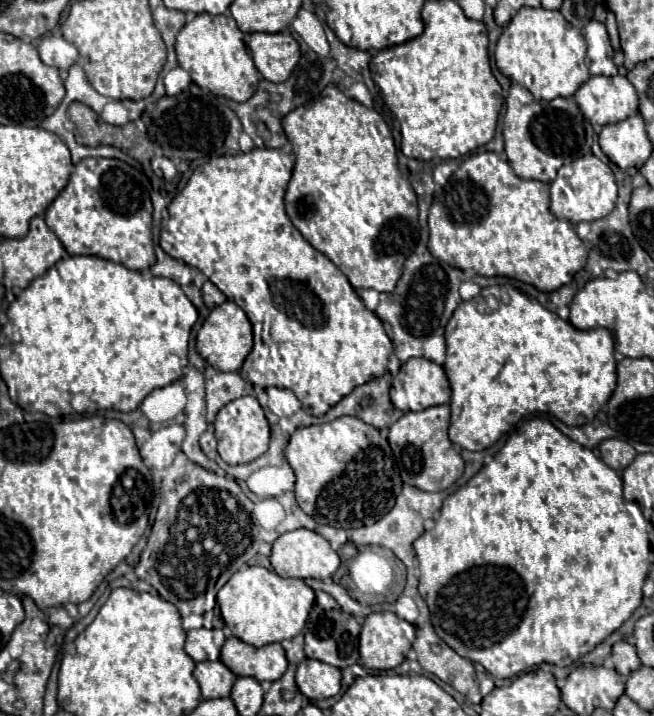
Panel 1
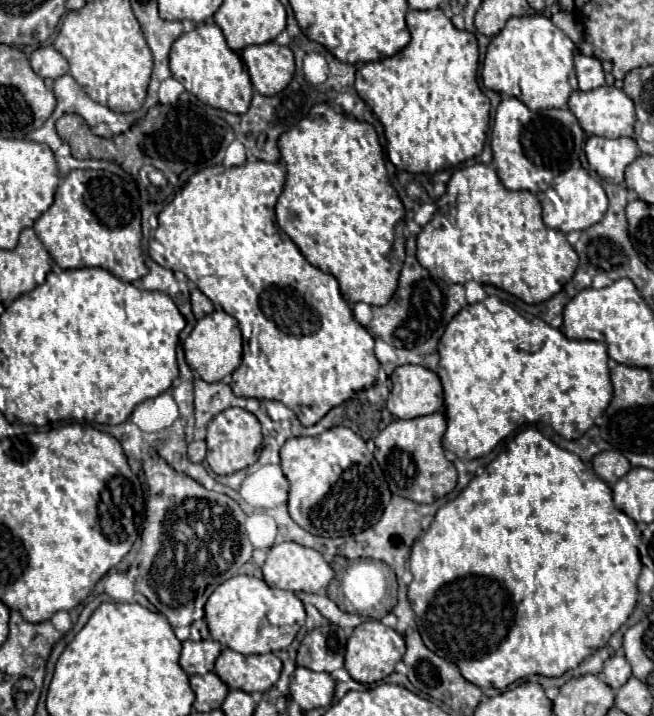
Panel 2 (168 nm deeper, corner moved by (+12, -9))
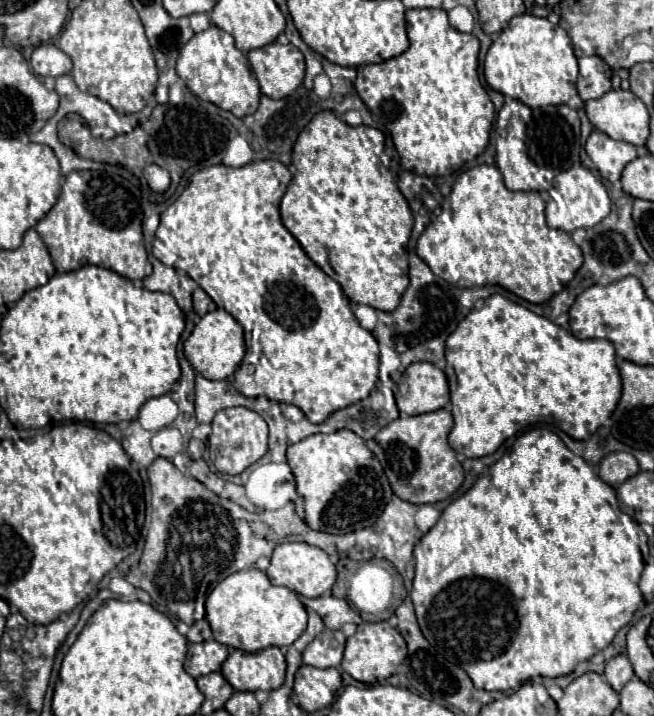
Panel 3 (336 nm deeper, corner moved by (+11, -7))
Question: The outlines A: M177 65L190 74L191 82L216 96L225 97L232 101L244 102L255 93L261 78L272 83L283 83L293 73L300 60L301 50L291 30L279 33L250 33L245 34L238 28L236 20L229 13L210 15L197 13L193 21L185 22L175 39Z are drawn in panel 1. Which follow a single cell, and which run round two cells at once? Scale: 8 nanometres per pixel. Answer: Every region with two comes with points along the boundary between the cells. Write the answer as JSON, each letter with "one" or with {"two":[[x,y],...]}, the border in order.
{"A":{"two":[[246,35],[245,41],[248,53],[261,77]]}}

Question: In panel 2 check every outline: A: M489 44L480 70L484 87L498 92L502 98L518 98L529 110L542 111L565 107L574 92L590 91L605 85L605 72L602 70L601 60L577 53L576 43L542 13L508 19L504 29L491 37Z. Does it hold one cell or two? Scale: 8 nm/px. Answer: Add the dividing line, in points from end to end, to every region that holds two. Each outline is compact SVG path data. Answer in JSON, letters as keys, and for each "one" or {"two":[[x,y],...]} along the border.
{"A":{"two":[[576,52],[572,59],[576,85],[579,89]]}}

